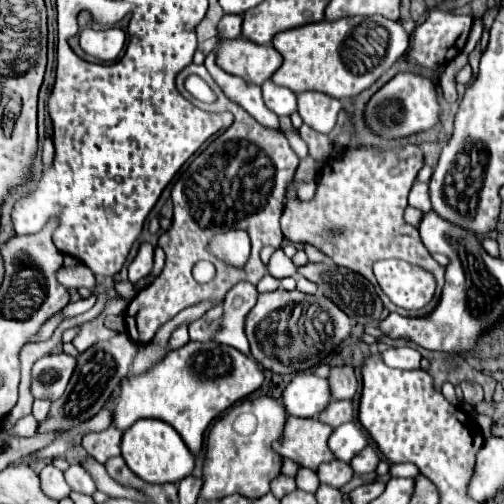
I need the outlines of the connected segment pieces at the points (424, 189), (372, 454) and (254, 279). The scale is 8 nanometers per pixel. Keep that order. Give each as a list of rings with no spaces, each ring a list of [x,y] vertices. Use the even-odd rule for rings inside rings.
[[[414,183],[412,191],[410,191],[410,205],[420,209],[422,213],[428,213],[430,207],[430,199],[428,199],[428,185],[426,183]]]
[[[368,445],[364,451],[360,451],[352,461],[352,469],[356,475],[364,475],[364,473],[374,473],[376,471],[376,465],[380,463],[380,457],[378,457],[378,451],[374,445]]]
[[[191,63],[190,65],[188,65],[188,67],[186,67],[186,69],[184,69],[183,71],[181,71],[177,75],[176,87],[177,87],[178,91],[180,91],[180,93],[182,94],[183,97],[188,99],[193,105],[197,106],[198,108],[200,108],[206,112],[211,113],[211,111],[217,111],[217,110],[230,111],[230,113],[232,113],[232,115],[234,115],[234,123],[232,123],[232,125],[230,125],[230,127],[228,127],[228,129],[226,129],[226,131],[224,131],[224,133],[222,133],[222,135],[220,135],[220,137],[218,137],[218,139],[216,139],[216,141],[212,141],[212,143],[210,143],[210,145],[208,145],[208,147],[206,147],[206,149],[204,149],[204,151],[202,151],[202,155],[198,155],[198,157],[196,157],[196,159],[194,159],[194,161],[192,161],[192,163],[190,163],[190,165],[188,165],[188,169],[186,169],[186,171],[182,171],[182,173],[180,173],[180,177],[178,177],[178,181],[176,181],[176,183],[174,183],[174,187],[172,187],[172,201],[174,201],[174,219],[172,219],[172,227],[170,227],[170,229],[168,229],[168,231],[166,231],[166,233],[162,233],[162,237],[160,237],[160,239],[158,239],[158,245],[160,245],[160,247],[162,247],[162,249],[164,249],[164,253],[166,253],[166,265],[164,265],[164,269],[162,269],[162,273],[160,273],[160,275],[158,275],[158,279],[154,279],[154,283],[150,283],[150,285],[148,285],[148,287],[144,287],[144,289],[142,289],[142,291],[140,291],[140,293],[138,293],[138,295],[136,295],[136,297],[134,297],[134,301],[132,301],[132,303],[130,303],[130,305],[128,305],[128,311],[126,311],[126,315],[128,315],[128,317],[130,317],[130,319],[132,319],[132,323],[128,323],[128,325],[126,325],[126,331],[128,331],[128,335],[130,335],[130,339],[132,339],[132,341],[136,341],[136,343],[150,343],[150,341],[152,341],[152,337],[154,337],[154,335],[156,335],[156,331],[158,331],[158,329],[160,329],[160,327],[162,327],[162,325],[164,325],[164,323],[166,323],[166,321],[170,321],[170,319],[172,319],[172,317],[174,317],[174,315],[178,315],[178,313],[180,313],[180,311],[182,311],[182,309],[186,309],[186,307],[190,307],[190,305],[196,305],[196,303],[200,303],[200,301],[204,301],[204,299],[224,299],[224,295],[226,295],[226,291],[230,291],[230,287],[234,287],[234,285],[236,285],[236,283],[238,283],[238,281],[250,281],[250,283],[254,283],[254,285],[256,285],[256,283],[258,283],[258,281],[260,281],[260,279],[262,279],[262,277],[264,277],[264,275],[266,275],[266,267],[264,267],[264,265],[262,265],[262,261],[260,261],[260,249],[262,249],[262,247],[264,247],[264,245],[272,245],[272,247],[280,247],[280,243],[282,243],[282,239],[284,239],[284,235],[282,235],[282,231],[280,231],[280,215],[282,215],[282,209],[284,209],[284,205],[282,205],[282,201],[284,201],[284,193],[286,193],[286,185],[288,185],[288,181],[290,181],[290,179],[292,179],[292,175],[294,175],[294,171],[296,171],[296,167],[298,167],[298,155],[296,155],[296,153],[294,153],[294,149],[292,149],[292,147],[290,147],[290,143],[288,143],[288,139],[286,139],[286,135],[284,135],[284,133],[282,133],[282,131],[280,131],[280,129],[268,129],[268,127],[264,127],[264,125],[260,125],[260,123],[258,123],[258,121],[256,121],[256,119],[254,119],[254,117],[252,117],[252,115],[250,115],[250,113],[248,113],[248,111],[244,111],[244,109],[242,109],[242,107],[240,107],[240,105],[238,105],[238,103],[234,103],[234,101],[230,101],[230,99],[228,99],[228,97],[226,97],[226,95],[224,95],[224,93],[222,93],[222,89],[220,89],[220,87],[218,87],[218,85],[216,85],[216,83],[214,83],[214,79],[212,79],[212,77],[210,77],[210,73],[208,73],[208,71],[206,71],[206,67],[204,67],[204,65],[196,65],[196,63]],[[192,73],[194,73],[194,75],[200,75],[200,77],[202,77],[202,79],[204,79],[204,81],[206,81],[206,83],[208,83],[208,85],[210,85],[210,89],[212,89],[212,91],[214,91],[214,93],[216,93],[216,101],[214,101],[213,103],[209,103],[208,107],[198,107],[198,103],[204,103],[204,102],[201,102],[201,101],[197,100],[196,98],[194,98],[191,94],[189,94],[189,92],[187,92],[187,90],[184,87],[185,79],[189,75],[192,75]],[[230,229],[244,229],[244,231],[248,231],[248,235],[250,235],[250,239],[252,239],[252,253],[250,253],[250,259],[248,259],[248,263],[246,263],[246,265],[244,265],[244,267],[240,267],[240,269],[238,269],[238,267],[232,267],[232,265],[228,265],[228,263],[224,263],[224,261],[222,261],[222,259],[218,259],[218,257],[214,257],[214,255],[210,255],[210,251],[208,251],[208,245],[210,245],[210,241],[212,241],[212,237],[214,237],[214,235],[220,235],[220,233],[224,233],[224,231],[230,231]],[[202,259],[206,259],[206,261],[210,261],[210,263],[214,263],[214,267],[216,267],[216,277],[214,277],[214,279],[212,279],[212,281],[210,281],[210,283],[206,283],[206,285],[202,285],[202,283],[196,283],[196,281],[194,281],[194,277],[192,277],[192,267],[194,267],[194,265],[196,265],[196,263],[198,263],[198,261],[202,261]]]

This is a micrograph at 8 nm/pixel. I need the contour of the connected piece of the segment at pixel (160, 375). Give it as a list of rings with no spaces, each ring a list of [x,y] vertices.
[[[190,341],[176,351],[168,351],[164,359],[160,359],[146,373],[126,377],[120,391],[108,399],[106,407],[112,411],[112,423],[120,431],[130,429],[144,417],[160,419],[180,433],[194,455],[200,455],[208,425],[238,399],[244,399],[260,389],[262,383],[264,375],[252,357],[214,341]]]

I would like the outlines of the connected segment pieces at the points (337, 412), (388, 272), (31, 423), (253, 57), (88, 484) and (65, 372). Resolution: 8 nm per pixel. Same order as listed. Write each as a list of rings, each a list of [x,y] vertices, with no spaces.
[[[332,401],[320,415],[318,419],[330,427],[340,427],[342,423],[348,423],[348,421],[354,421],[356,417],[356,409],[354,409],[354,403],[352,401]]]
[[[398,259],[378,261],[374,265],[374,275],[392,303],[410,311],[424,307],[428,303],[428,289],[436,287],[434,277],[428,271]]]
[[[32,414],[20,419],[14,427],[10,430],[13,435],[21,437],[31,437],[36,434],[38,430],[38,422]]]
[[[248,39],[222,41],[216,63],[230,75],[262,85],[282,65],[282,55],[272,45],[256,45]]]
[[[72,465],[64,471],[68,485],[72,487],[72,491],[76,493],[84,493],[84,495],[94,495],[96,491],[96,483],[90,477],[90,473],[82,467],[82,465]]]
[[[58,353],[42,357],[32,367],[32,395],[38,399],[58,399],[74,373],[76,357]]]

